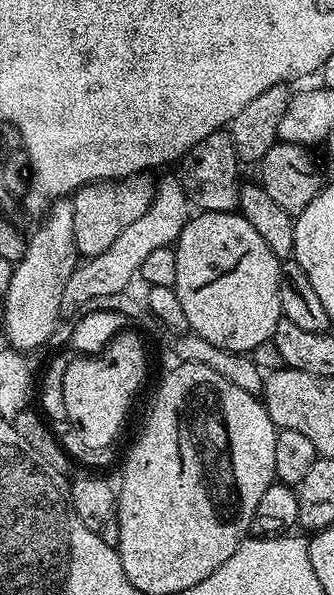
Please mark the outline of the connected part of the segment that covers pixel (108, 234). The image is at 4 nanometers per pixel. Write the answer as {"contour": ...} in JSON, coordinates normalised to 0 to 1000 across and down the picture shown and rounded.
{"contour":[[[398,296],[359,303],[296,303],[228,316],[210,331],[219,339],[219,400],[225,422],[240,432],[269,434],[323,420],[380,380],[449,353],[458,323]]]}

